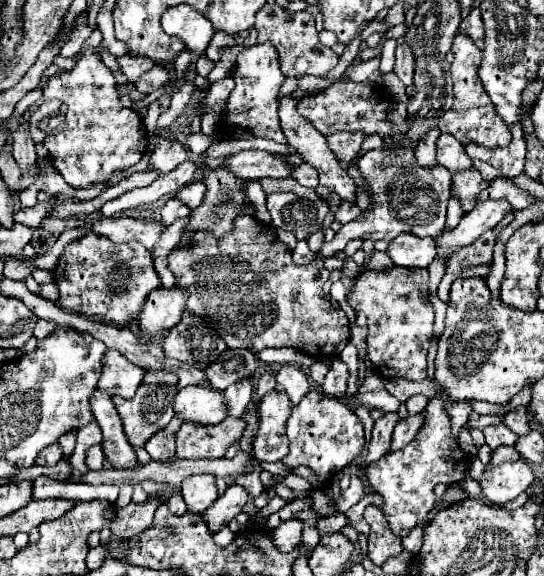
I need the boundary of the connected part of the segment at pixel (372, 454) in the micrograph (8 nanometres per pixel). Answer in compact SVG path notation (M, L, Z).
M387 413L387 415L383 415L379 421L375 421L375 427L373 427L373 433L371 433L371 441L369 441L367 455L365 455L357 465L349 465L351 475L357 475L357 477L363 481L365 487L369 485L369 481L367 481L367 477L363 475L363 469L365 469L369 463L377 461L379 457L383 457L383 455L389 451L391 433L393 433L393 427L397 425L397 421L399 421L397 413Z

